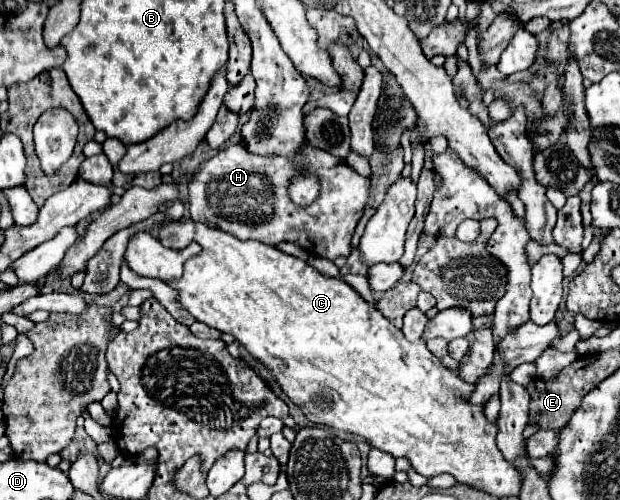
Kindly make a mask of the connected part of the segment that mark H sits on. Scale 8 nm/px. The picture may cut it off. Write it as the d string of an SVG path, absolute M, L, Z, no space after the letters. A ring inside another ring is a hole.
M231 144L211 160L201 162L189 178L191 220L225 230L239 240L253 238L271 246L277 246L281 240L295 242L327 260L349 256L351 236L365 212L367 200L367 178L359 176L351 166L333 154L309 144L303 146L297 160L287 160L283 156L257 156L243 144ZM295 162L307 162L305 170L315 174L321 182L319 198L307 208L295 206L287 196L287 186L299 170Z

